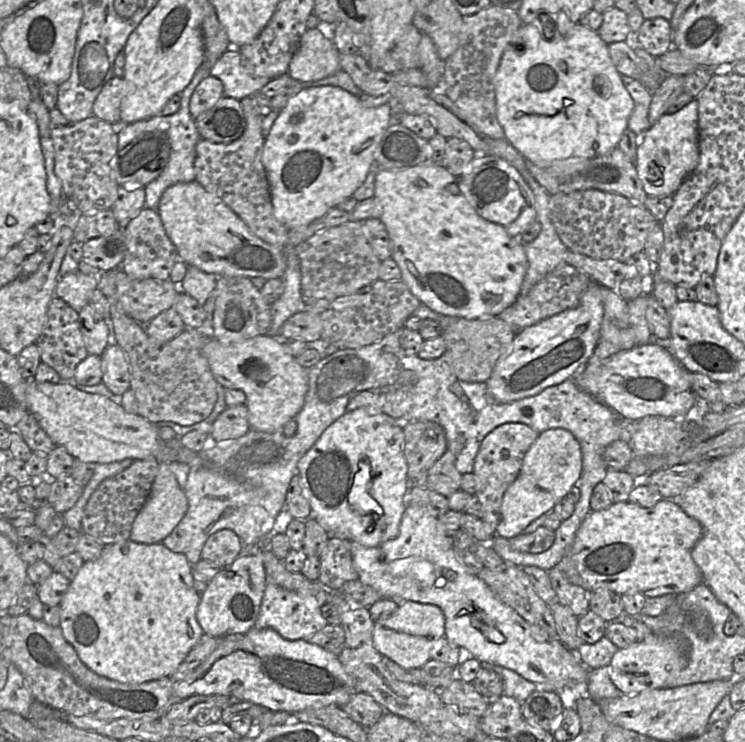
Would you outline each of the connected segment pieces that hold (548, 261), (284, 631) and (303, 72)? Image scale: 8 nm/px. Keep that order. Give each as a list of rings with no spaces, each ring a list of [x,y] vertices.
[[[535,179],[526,182],[535,197],[537,221],[541,224],[539,235],[532,242],[523,243],[528,267],[521,287],[521,295],[543,279],[560,263],[565,262],[569,250],[559,238],[550,218],[550,196]]]
[[[267,583],[253,628],[271,628],[287,640],[308,640],[316,632],[328,625],[326,619],[321,614],[321,606],[322,604],[313,596],[301,596],[275,584]]]
[[[317,28],[307,29],[290,61],[288,75],[299,82],[321,80],[341,69],[339,56],[332,40]]]

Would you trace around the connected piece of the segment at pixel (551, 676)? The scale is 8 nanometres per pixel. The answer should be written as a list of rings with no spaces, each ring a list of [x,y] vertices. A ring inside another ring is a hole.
[[[407,504],[405,511],[403,512],[399,532],[396,537],[390,539],[377,547],[365,547],[356,542],[350,542],[351,555],[353,566],[358,574],[358,579],[365,585],[373,587],[377,590],[383,598],[389,598],[401,601],[414,601],[423,604],[432,604],[438,606],[445,617],[445,638],[451,646],[458,647],[466,650],[472,657],[481,662],[482,665],[498,665],[510,670],[515,671],[523,678],[536,684],[537,690],[551,690],[558,693],[560,698],[563,700],[564,709],[568,707],[574,707],[576,700],[587,695],[588,688],[588,668],[579,660],[577,653],[569,650],[558,638],[552,638],[548,633],[537,625],[531,624],[524,620],[517,612],[511,607],[502,603],[491,591],[491,589],[480,580],[477,576],[471,575],[461,565],[455,556],[454,546],[449,534],[442,522],[439,519],[440,516],[434,516],[430,514],[426,509]]]

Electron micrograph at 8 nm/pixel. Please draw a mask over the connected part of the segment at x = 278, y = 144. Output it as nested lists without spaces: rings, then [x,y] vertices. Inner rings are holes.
[[[338,86],[307,87],[291,96],[265,137],[262,153],[275,218],[288,230],[305,226],[352,197],[369,172],[389,119],[389,104],[366,107]]]

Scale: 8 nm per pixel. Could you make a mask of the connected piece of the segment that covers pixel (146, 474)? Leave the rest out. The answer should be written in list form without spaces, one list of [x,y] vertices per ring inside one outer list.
[[[155,458],[135,460],[127,469],[102,481],[85,506],[82,534],[103,545],[130,540],[133,523],[150,495],[159,466]]]

